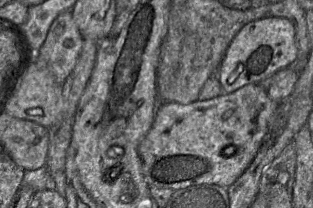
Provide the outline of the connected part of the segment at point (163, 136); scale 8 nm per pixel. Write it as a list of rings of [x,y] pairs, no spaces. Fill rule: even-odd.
[[[258,83],[189,104],[161,102],[152,128],[138,147],[147,183],[173,190],[200,184],[228,188],[256,157],[278,105]]]

